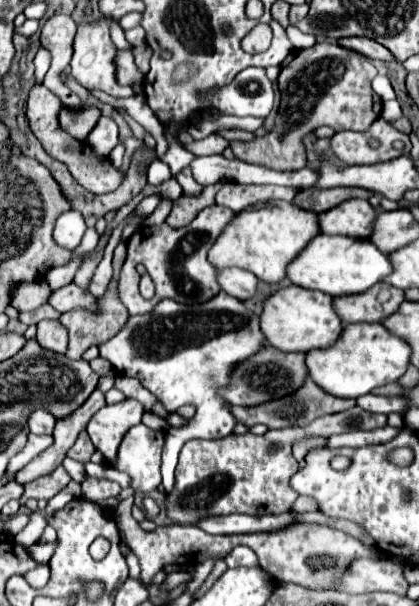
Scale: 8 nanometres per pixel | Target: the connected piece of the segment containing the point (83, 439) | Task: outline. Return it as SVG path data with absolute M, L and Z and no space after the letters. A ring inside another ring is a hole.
M83 430L83 432L79 434L77 442L73 444L73 448L67 452L67 456L73 458L73 460L77 460L77 462L87 462L93 452L95 452L95 446L93 446L93 442L89 440L89 434Z

